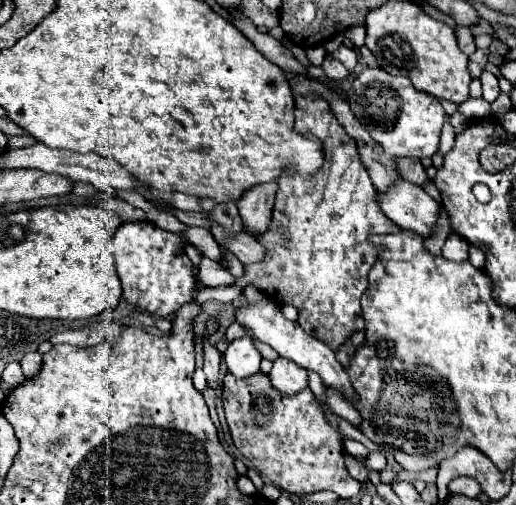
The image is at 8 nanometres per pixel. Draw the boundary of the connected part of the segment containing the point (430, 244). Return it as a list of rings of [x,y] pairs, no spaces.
[[[442,212],[442,222],[440,222],[440,224],[442,224],[442,226],[438,228],[436,236],[430,236],[430,238],[424,240],[424,248],[426,248],[432,256],[440,256],[440,250],[442,250],[446,238],[448,238],[448,234],[450,234],[450,224],[446,222],[446,214],[444,214],[444,212]]]

